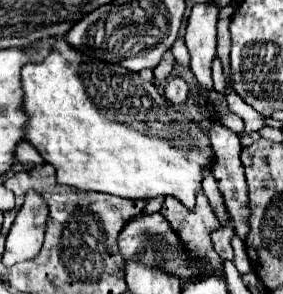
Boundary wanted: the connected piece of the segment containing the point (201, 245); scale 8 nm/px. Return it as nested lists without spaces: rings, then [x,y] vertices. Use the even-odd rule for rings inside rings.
[[[199,192],[199,198],[197,198],[197,204],[195,204],[195,210],[193,210],[193,212],[187,210],[187,208],[183,208],[183,204],[181,204],[177,198],[167,196],[167,198],[165,198],[165,204],[163,204],[163,208],[161,208],[161,216],[169,222],[171,230],[173,230],[173,232],[179,236],[179,240],[183,242],[183,246],[185,246],[185,250],[187,250],[187,256],[189,256],[191,260],[197,260],[197,258],[199,258],[201,262],[205,262],[203,278],[207,278],[207,276],[221,276],[221,274],[223,274],[223,260],[219,258],[219,254],[215,254],[213,244],[211,244],[211,232],[217,230],[219,220],[215,218],[215,214],[213,214],[213,210],[211,210],[207,198],[203,196],[203,192]]]

